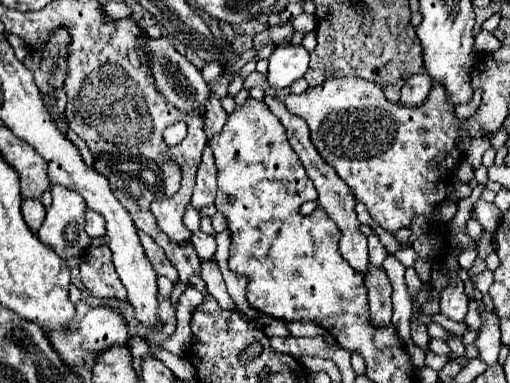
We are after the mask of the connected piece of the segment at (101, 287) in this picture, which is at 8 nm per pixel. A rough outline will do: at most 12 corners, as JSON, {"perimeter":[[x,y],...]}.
{"perimeter":[[89,246],[79,264],[95,298],[127,300],[109,246]]}

